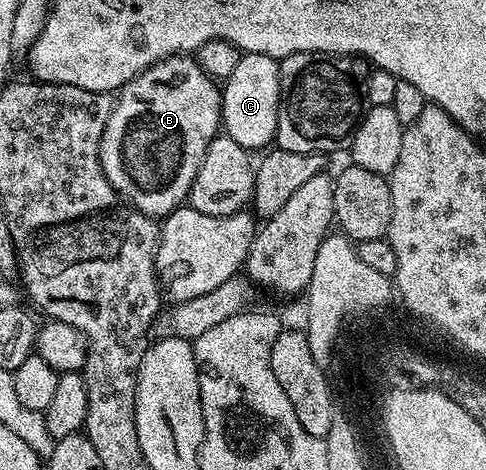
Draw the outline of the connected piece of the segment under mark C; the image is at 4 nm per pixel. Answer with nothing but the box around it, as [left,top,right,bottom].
[222,53,280,151]

